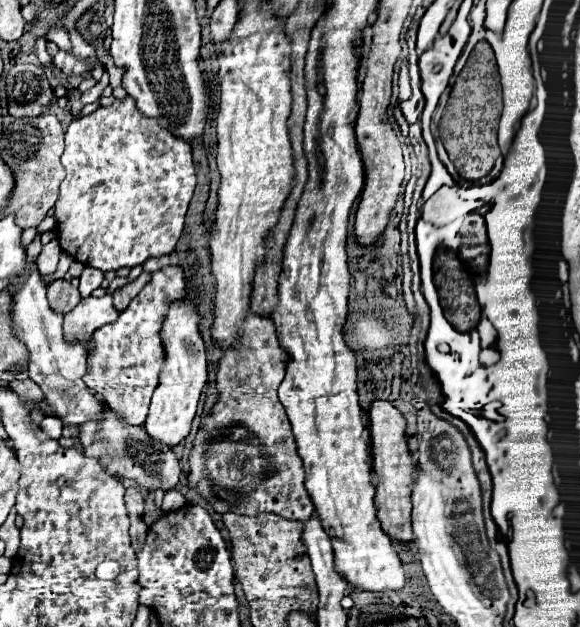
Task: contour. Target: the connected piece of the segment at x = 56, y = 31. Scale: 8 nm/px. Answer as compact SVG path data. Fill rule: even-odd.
M51 26L51 28L47 30L47 36L45 36L45 38L51 40L51 42L55 42L61 50L69 50L69 48L71 48L69 34L67 34L65 28L61 28L61 26Z

